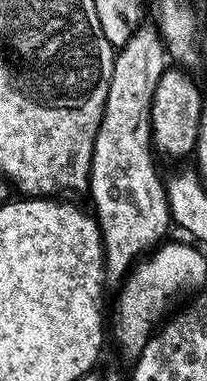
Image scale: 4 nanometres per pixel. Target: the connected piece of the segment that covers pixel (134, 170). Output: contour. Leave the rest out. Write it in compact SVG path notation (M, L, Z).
M140 25L134 36L125 45L118 47L113 76L109 76L109 96L105 96L105 112L97 128L91 157L89 195L95 205L93 217L99 224L99 235L103 238L103 265L108 279L125 279L136 262L150 254L168 237L167 229L173 226L165 182L162 177L159 179L159 170L155 167L156 155L151 144L153 92L157 92L157 83L169 69L169 55L162 34L154 25L147 25Z

